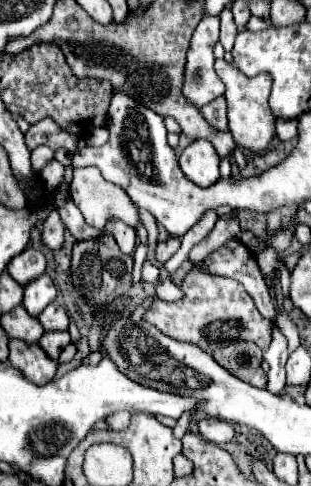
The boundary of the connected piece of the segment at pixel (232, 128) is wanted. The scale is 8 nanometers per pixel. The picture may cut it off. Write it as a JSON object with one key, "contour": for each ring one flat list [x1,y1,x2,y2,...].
{"contour":[[217,60,215,62,215,72,219,74,219,78,225,84,225,98,227,98,227,116,229,116,229,132,235,138,235,144,239,148,251,150,253,154,263,152,271,138,275,136,275,116,269,110,269,94,271,94,271,78,269,74,259,74,253,78,245,78,245,74,241,74,237,70,237,66,233,62,227,60]]}

